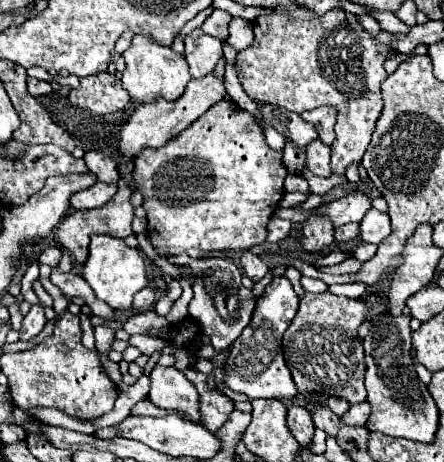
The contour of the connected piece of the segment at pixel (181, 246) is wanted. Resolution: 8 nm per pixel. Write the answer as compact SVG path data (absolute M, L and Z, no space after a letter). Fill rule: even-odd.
M231 99L213 105L201 119L169 139L163 147L141 151L135 157L133 179L137 191L145 195L147 235L155 251L165 257L179 253L205 257L209 253L247 251L253 245L261 245L267 237L267 223L285 193L283 181L287 169L281 157L281 151L267 145L255 117L247 111L239 111L237 103Z

